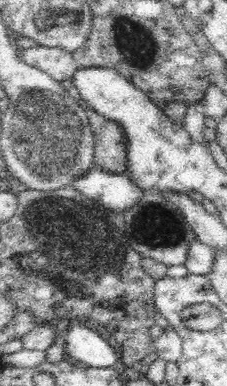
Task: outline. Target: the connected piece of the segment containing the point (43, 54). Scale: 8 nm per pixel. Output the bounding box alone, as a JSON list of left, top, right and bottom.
[18,44,78,82]

